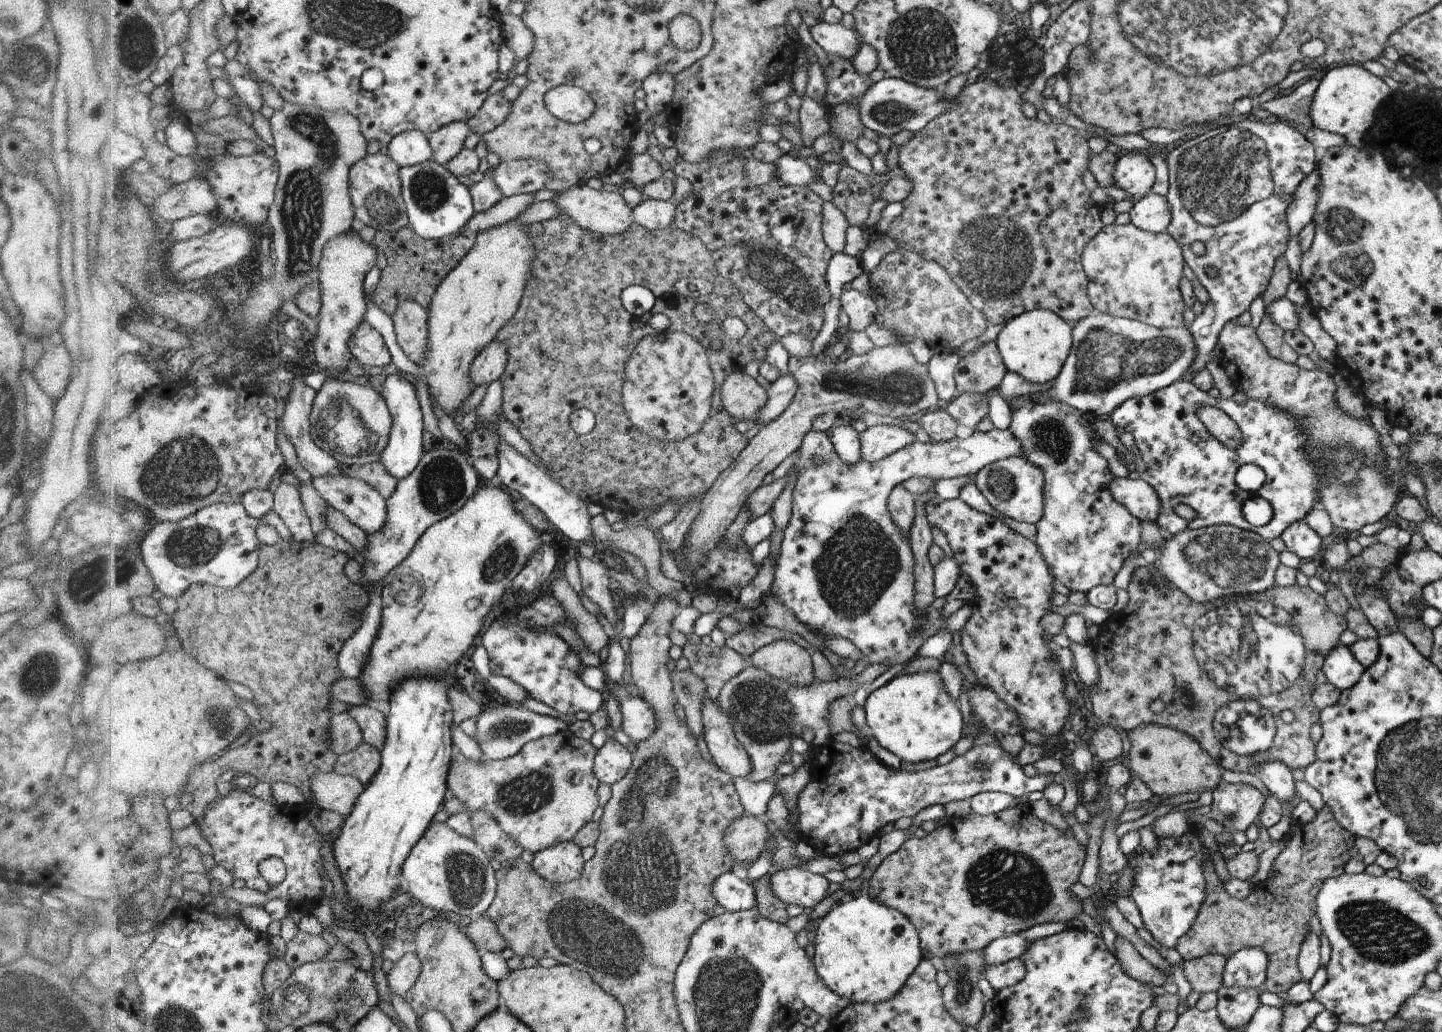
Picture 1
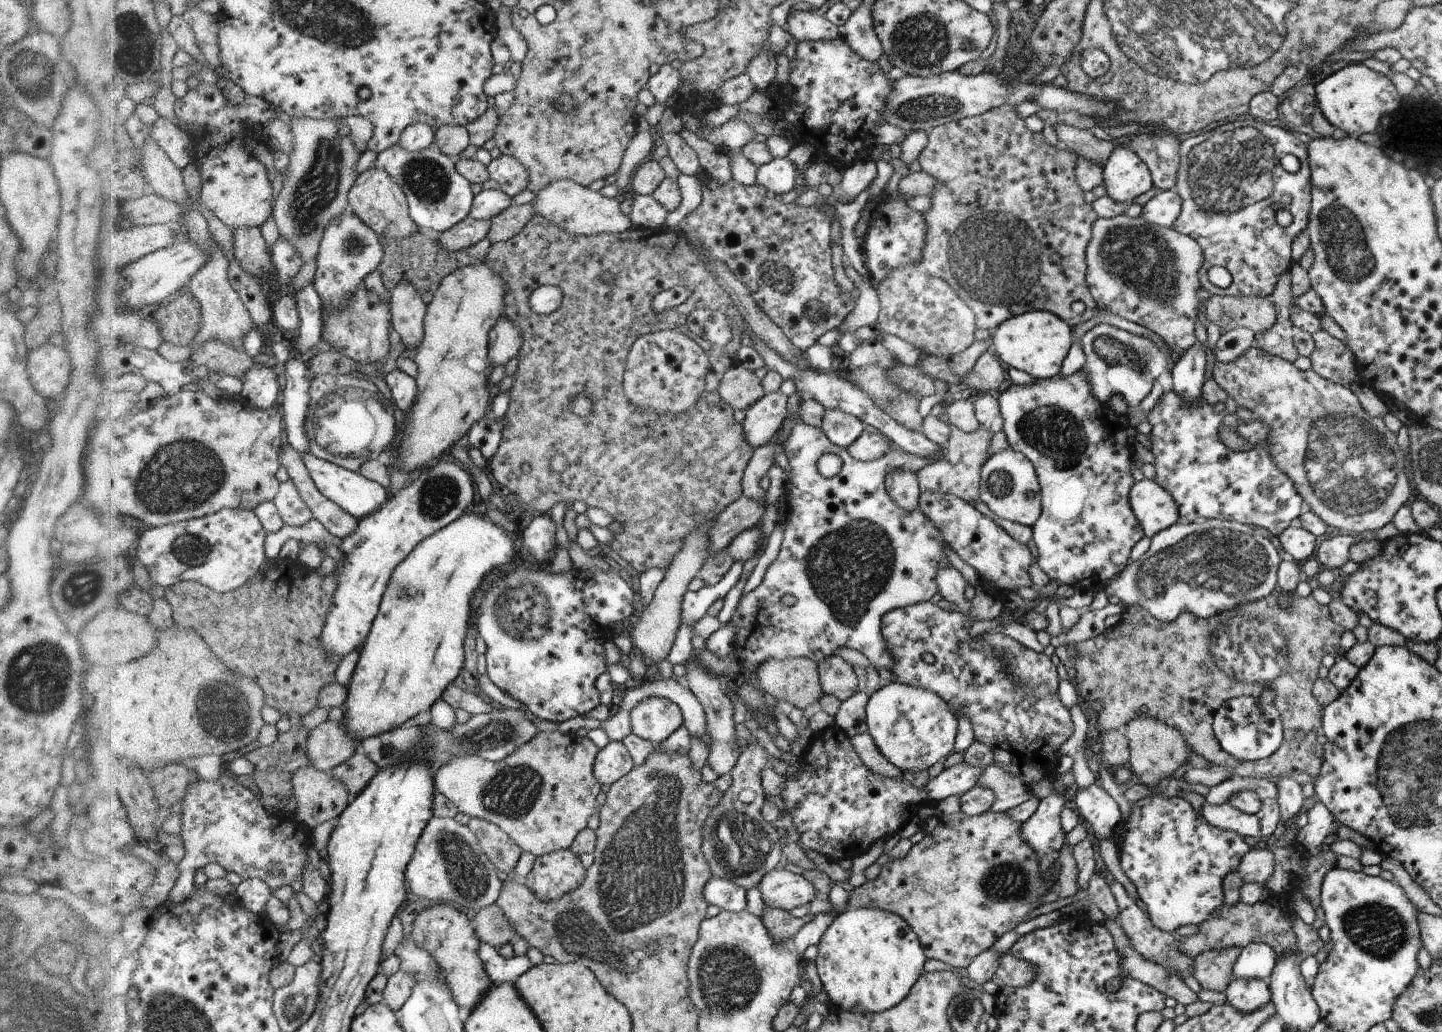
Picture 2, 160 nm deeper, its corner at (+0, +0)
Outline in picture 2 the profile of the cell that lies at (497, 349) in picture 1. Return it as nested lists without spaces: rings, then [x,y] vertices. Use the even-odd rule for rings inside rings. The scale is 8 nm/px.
[[[502,314],[496,326],[489,332],[489,357],[491,363],[505,365],[511,358],[519,354],[523,343],[523,334],[513,322]]]

